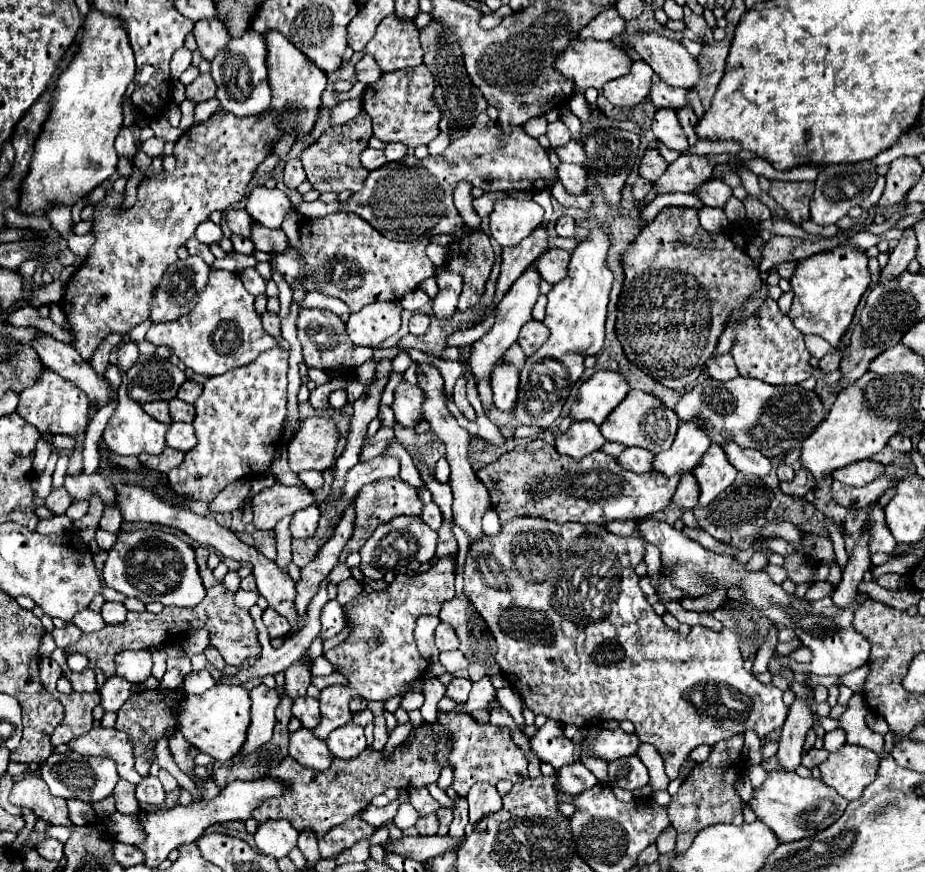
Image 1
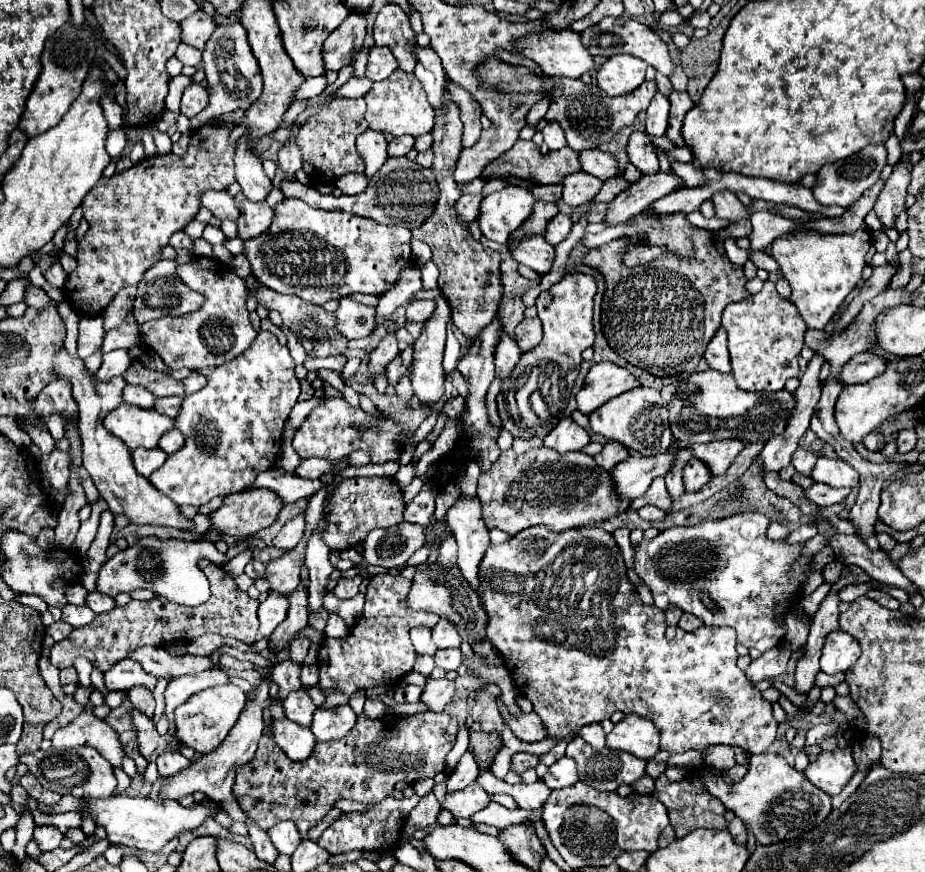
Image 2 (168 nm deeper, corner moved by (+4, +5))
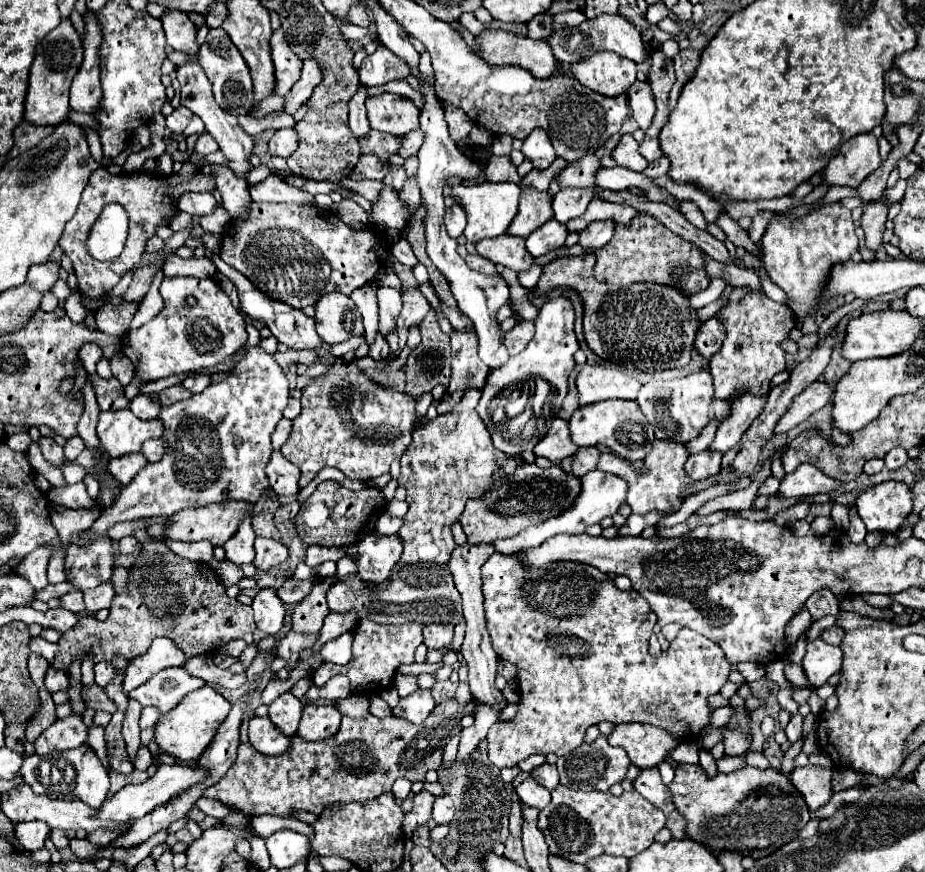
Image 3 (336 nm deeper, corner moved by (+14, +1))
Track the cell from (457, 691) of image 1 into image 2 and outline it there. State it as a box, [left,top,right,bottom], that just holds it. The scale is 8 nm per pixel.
[420,678,456,712]

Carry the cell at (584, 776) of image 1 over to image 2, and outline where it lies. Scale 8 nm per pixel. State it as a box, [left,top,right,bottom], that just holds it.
[544,758,578,790]

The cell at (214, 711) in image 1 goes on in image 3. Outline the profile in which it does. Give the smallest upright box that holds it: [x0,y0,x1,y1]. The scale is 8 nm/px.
[154,686,230,762]

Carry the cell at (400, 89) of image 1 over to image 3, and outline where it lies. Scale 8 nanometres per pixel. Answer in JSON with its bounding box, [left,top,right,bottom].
[366,94,418,136]

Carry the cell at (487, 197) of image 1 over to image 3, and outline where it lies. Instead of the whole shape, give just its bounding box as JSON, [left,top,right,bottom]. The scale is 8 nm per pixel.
[444,206,466,238]

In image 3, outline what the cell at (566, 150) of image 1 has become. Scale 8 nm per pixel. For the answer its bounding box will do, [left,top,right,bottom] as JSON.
[596,168,678,208]

